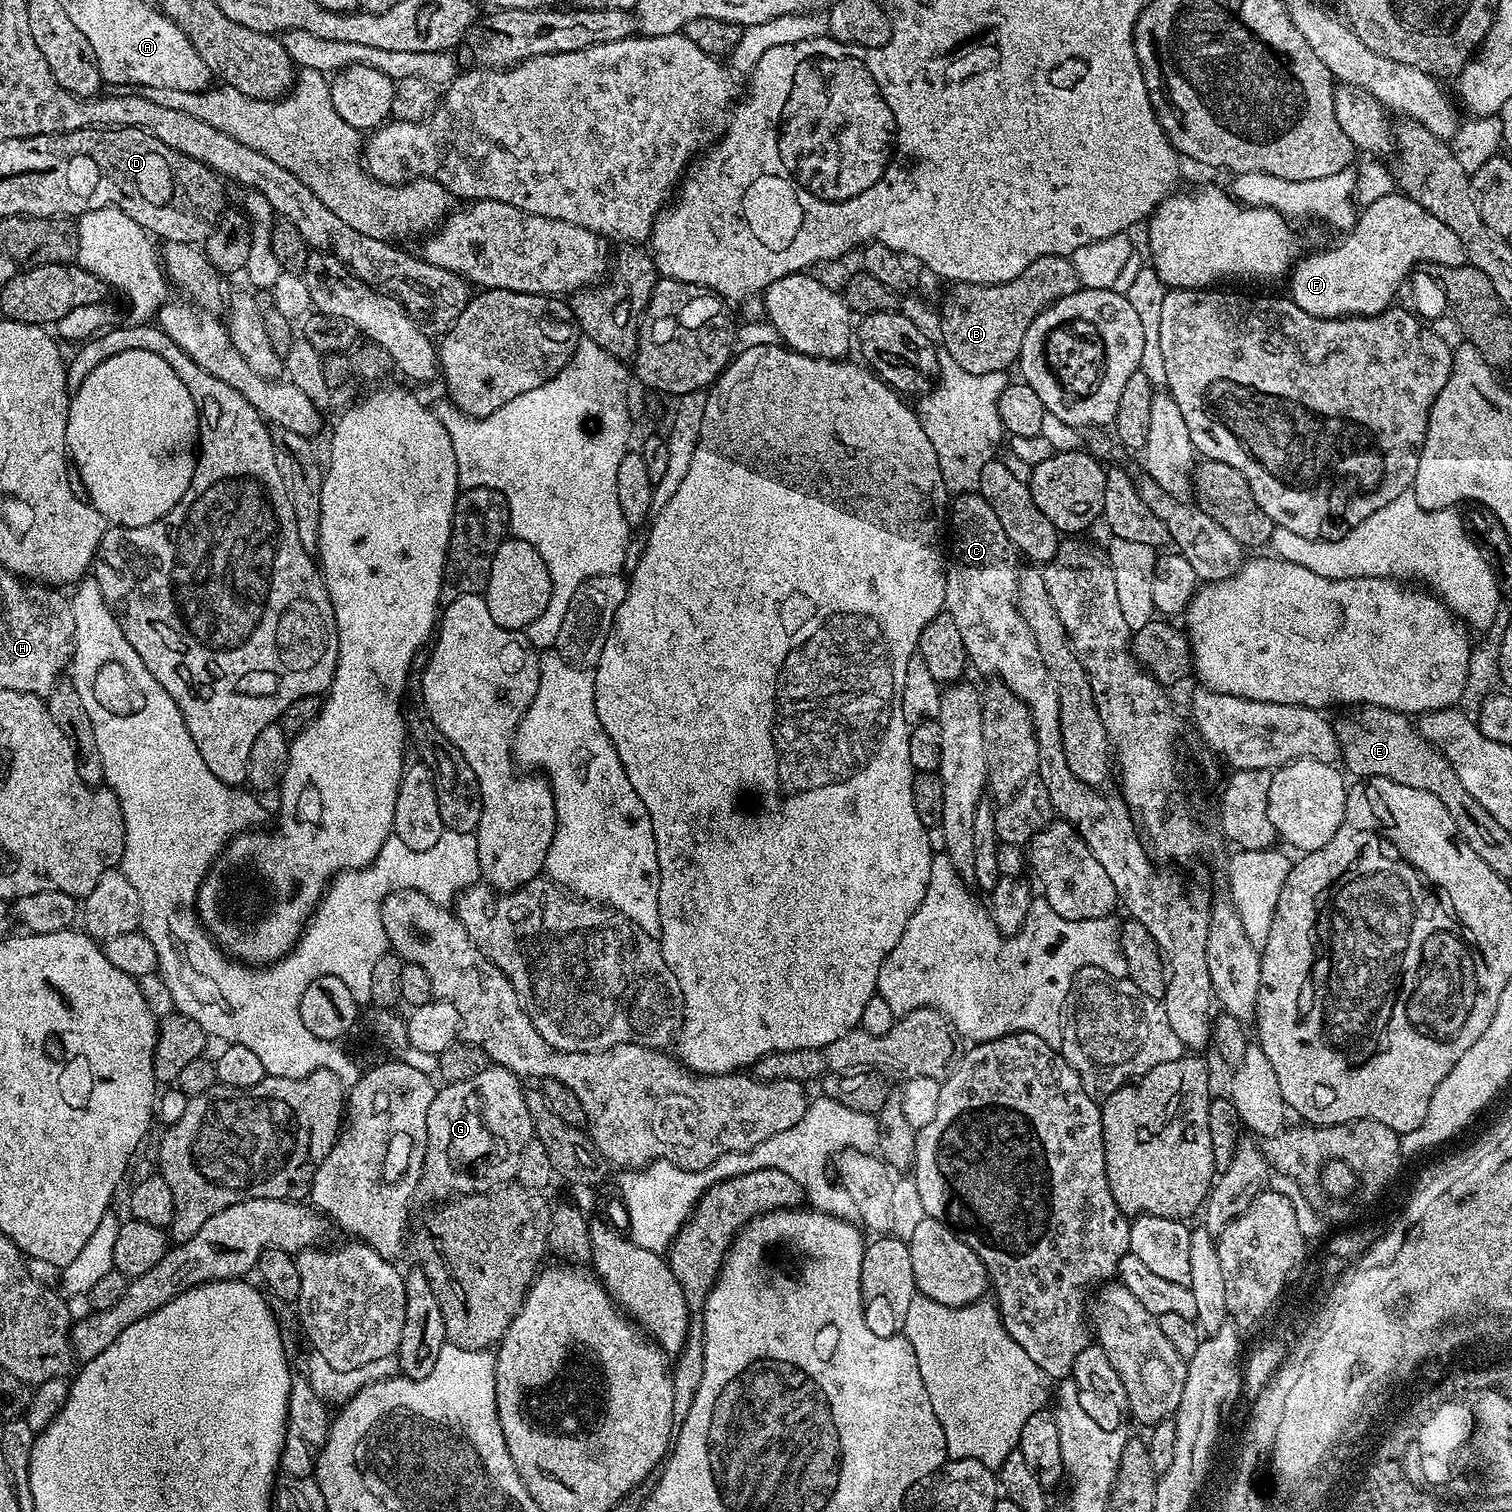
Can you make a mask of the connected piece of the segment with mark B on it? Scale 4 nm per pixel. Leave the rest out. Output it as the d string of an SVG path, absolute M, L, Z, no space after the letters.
M1043 256L1018 278L1010 278L1010 282L1001 284L962 284L953 283L952 288L944 296L944 301L938 304L940 315L941 332L939 339L944 340L942 344L943 351L948 352L951 358L954 358L963 370L968 370L972 374L984 375L991 374L994 371L1011 369L1019 361L1020 351L1022 350L1022 338L1026 338L1026 330L1030 330L1030 322L1038 318L1042 309L1048 308L1056 300L1061 300L1063 296L1069 296L1080 291L1080 279L1074 270L1071 259L1066 256Z

